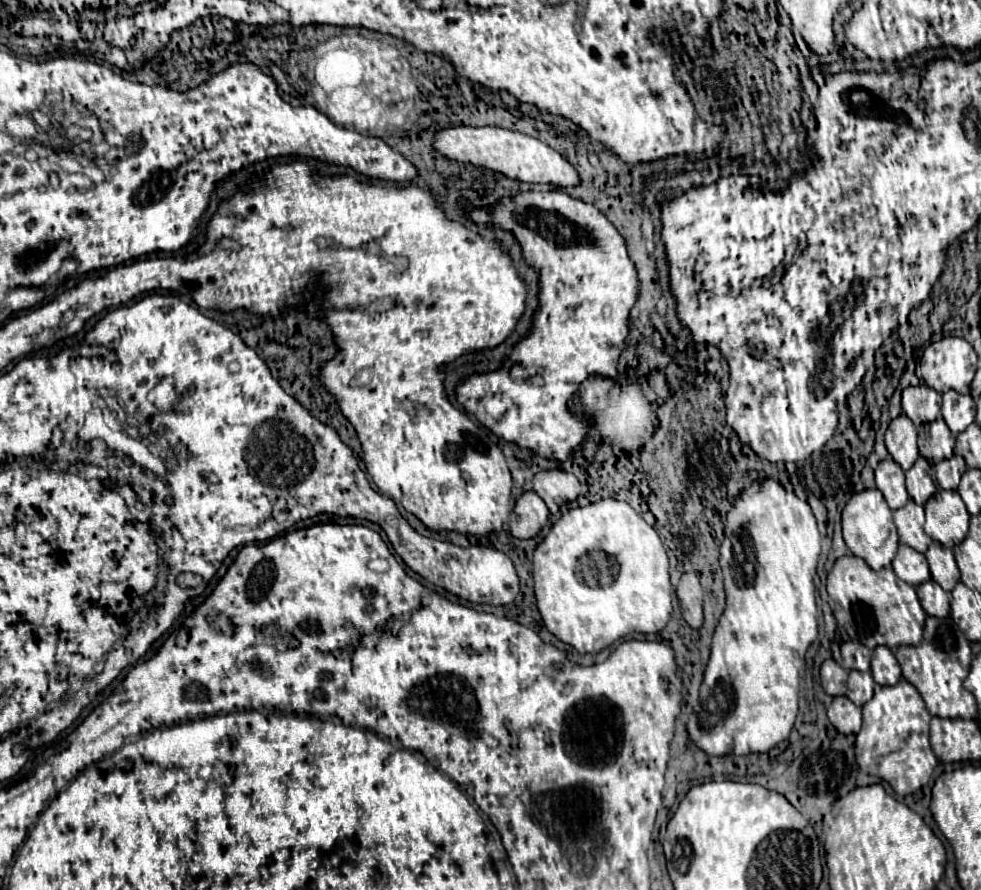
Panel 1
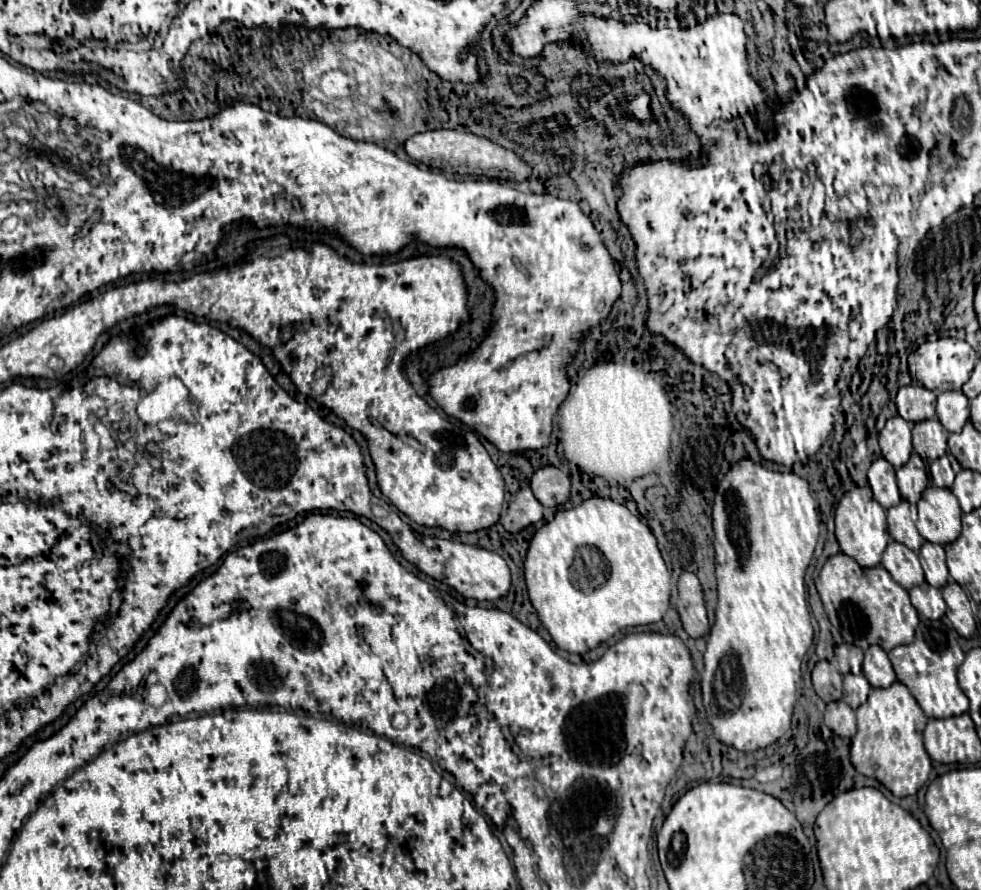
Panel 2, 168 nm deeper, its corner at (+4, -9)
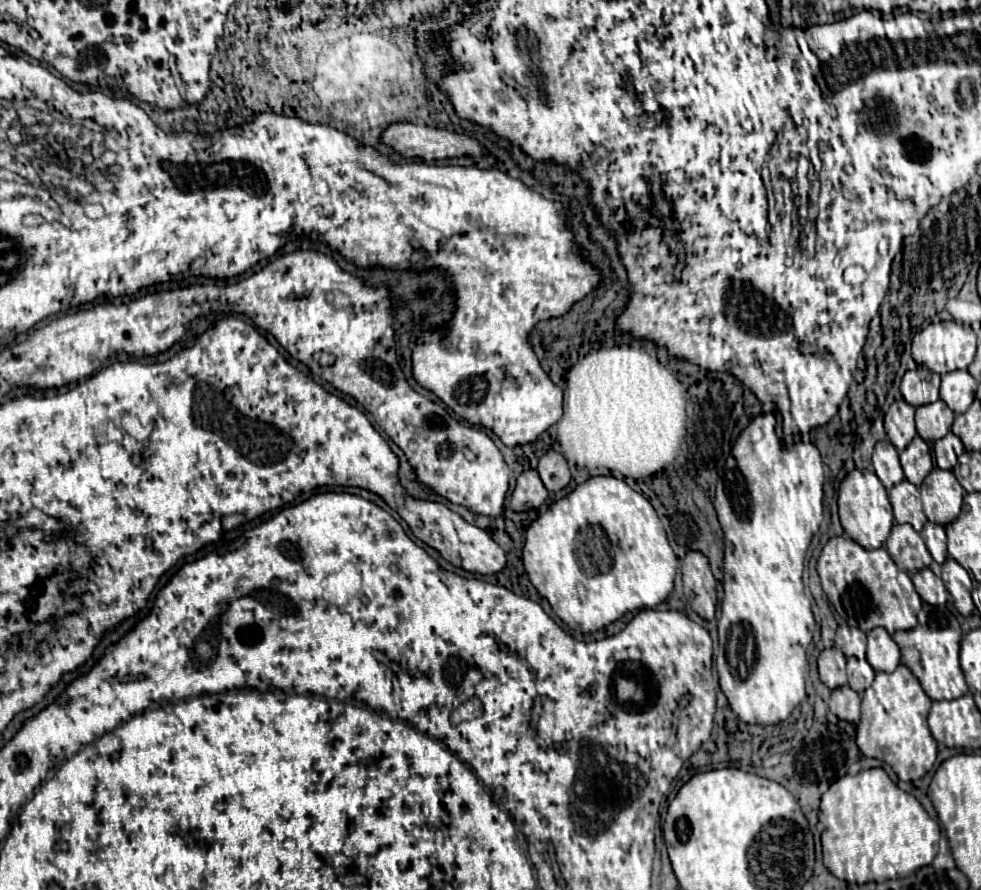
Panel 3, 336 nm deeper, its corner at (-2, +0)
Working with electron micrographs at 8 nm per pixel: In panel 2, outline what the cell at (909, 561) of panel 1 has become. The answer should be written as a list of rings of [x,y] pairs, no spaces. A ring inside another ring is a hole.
[[[890,541],[882,555],[882,567],[898,581],[904,589],[924,583],[924,571],[918,561],[918,553],[898,541]]]

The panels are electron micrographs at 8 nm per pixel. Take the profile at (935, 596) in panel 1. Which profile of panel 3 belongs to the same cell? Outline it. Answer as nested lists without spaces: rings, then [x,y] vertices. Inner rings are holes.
[[[924,568],[924,570],[918,570],[914,576],[912,576],[912,582],[916,586],[916,592],[920,594],[920,598],[932,606],[940,606],[940,604],[946,604],[948,600],[948,590],[942,582],[940,576],[936,576],[930,568]]]

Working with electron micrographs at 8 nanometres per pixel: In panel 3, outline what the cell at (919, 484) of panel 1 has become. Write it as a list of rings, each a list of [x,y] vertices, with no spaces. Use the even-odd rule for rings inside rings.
[[[916,436],[906,446],[906,450],[900,452],[900,464],[904,468],[906,480],[920,488],[924,478],[932,472],[932,456],[928,444],[920,436]]]

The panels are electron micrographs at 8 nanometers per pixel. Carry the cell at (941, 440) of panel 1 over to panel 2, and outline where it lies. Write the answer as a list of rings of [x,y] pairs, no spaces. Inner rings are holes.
[[[936,417],[920,421],[920,423],[914,423],[914,427],[912,427],[914,451],[926,463],[932,463],[934,459],[938,459],[938,457],[942,457],[946,453],[948,435],[950,433],[942,427],[942,423]]]

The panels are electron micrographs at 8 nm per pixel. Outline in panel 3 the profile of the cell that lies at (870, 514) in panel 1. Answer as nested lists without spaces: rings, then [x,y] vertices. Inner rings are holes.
[[[852,470],[840,484],[838,490],[838,510],[840,510],[840,522],[848,538],[858,542],[866,550],[876,550],[882,548],[892,526],[894,526],[894,516],[892,516],[892,506],[886,494],[886,488],[878,480],[878,476],[870,470]]]

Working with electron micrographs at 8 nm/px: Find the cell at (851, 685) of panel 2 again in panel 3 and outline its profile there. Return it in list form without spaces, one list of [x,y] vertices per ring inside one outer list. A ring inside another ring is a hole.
[[[848,658],[848,686],[852,690],[856,690],[858,694],[864,694],[866,688],[870,688],[872,680],[874,680],[874,670],[866,660],[858,660],[858,658]]]

